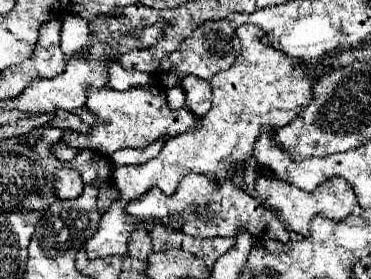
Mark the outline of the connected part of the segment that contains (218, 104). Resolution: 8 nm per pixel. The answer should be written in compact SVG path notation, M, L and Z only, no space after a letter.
M241 25L237 27L237 37L241 43L239 57L235 63L221 73L215 73L211 77L211 87L213 87L213 105L209 113L201 119L201 127L195 131L181 133L167 141L161 149L161 153L147 161L145 165L129 165L129 167L119 167L113 171L115 187L119 189L119 197L111 207L105 211L101 217L99 229L85 243L85 251L89 259L101 259L109 255L127 255L127 243L131 233L143 225L165 225L167 229L181 231L181 223L177 219L169 221L137 221L127 215L125 205L143 193L147 193L151 187L159 187L165 195L173 195L179 181L189 175L189 173L203 173L211 177L213 183L221 185L233 177L237 169L245 167L245 161L253 153L253 145L257 137L261 135L261 129L279 129L293 121L313 99L313 87L317 83L317 75L325 69L325 65L317 65L317 71L311 73L307 61L303 59L293 59L271 45L265 45L261 41L263 33L255 25Z

